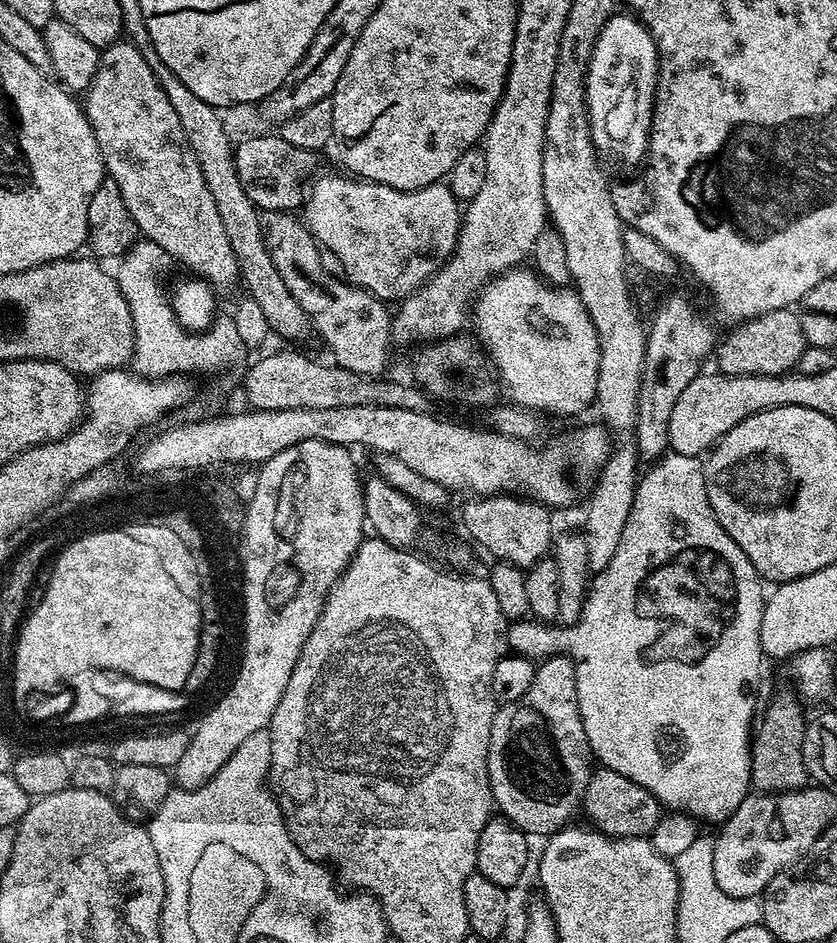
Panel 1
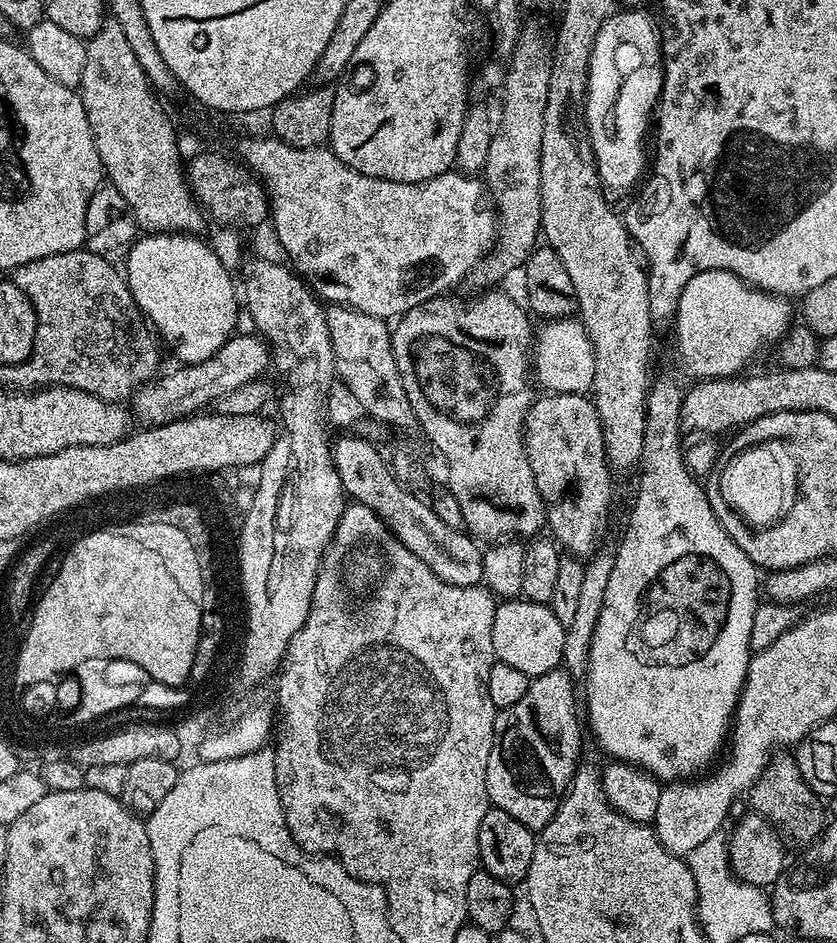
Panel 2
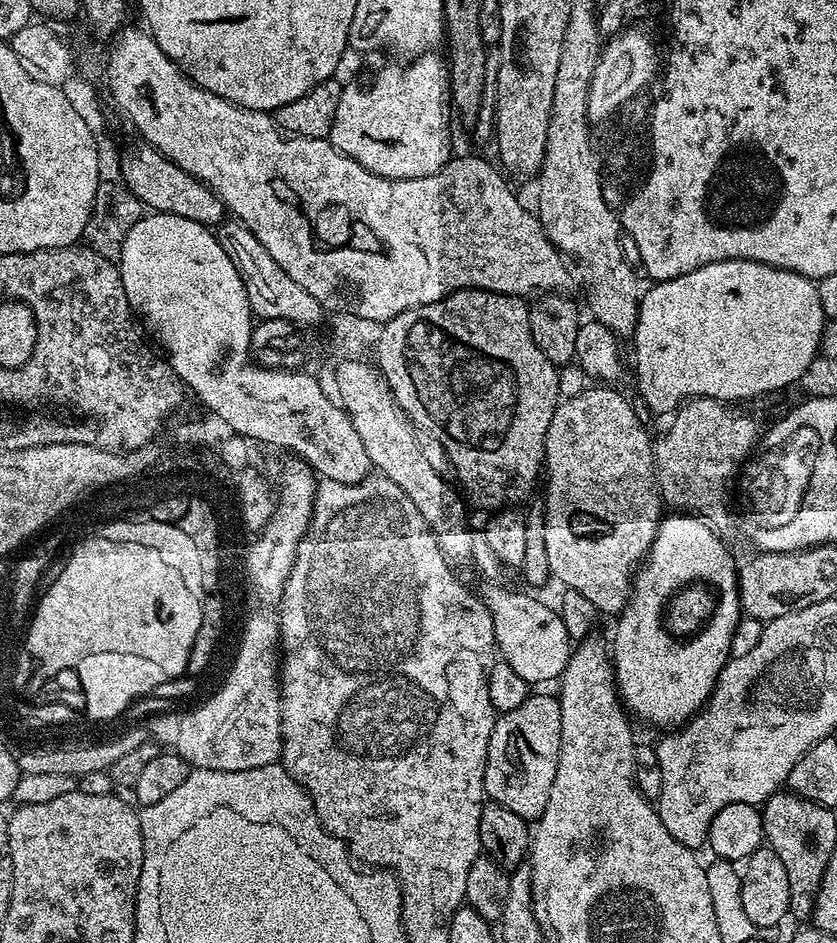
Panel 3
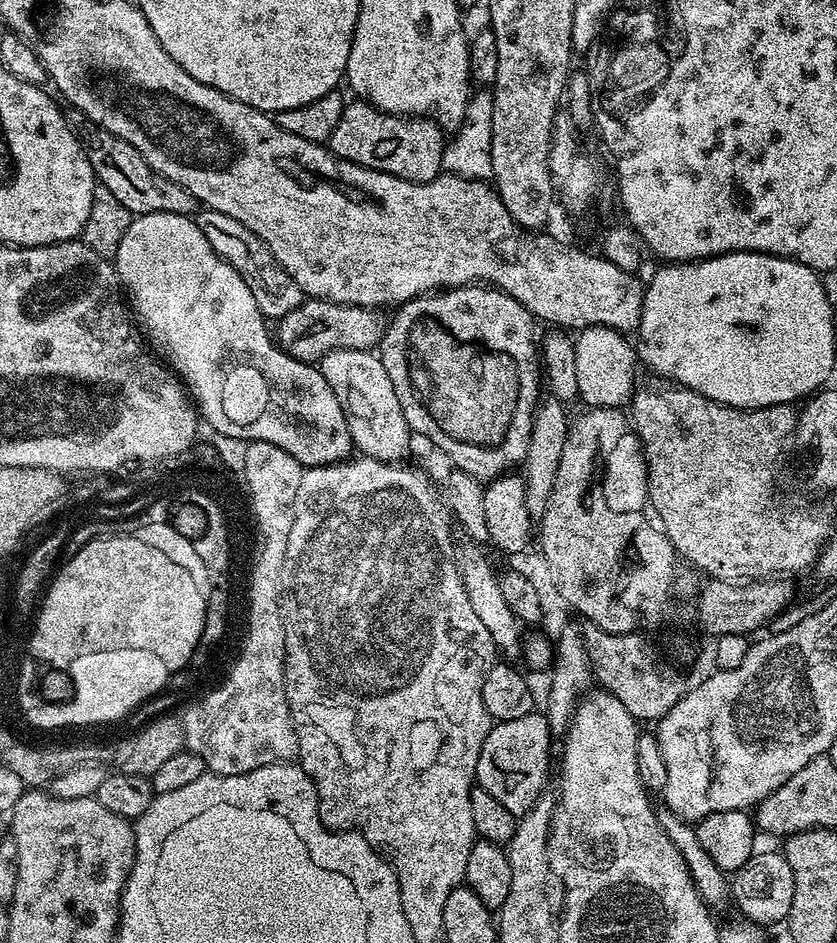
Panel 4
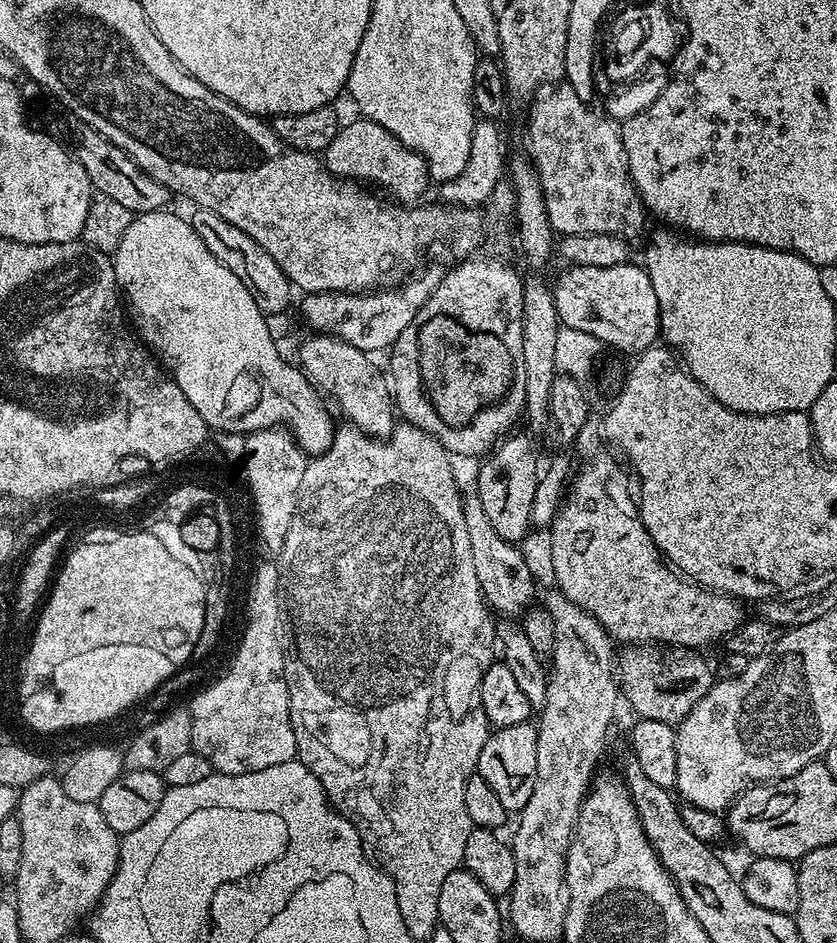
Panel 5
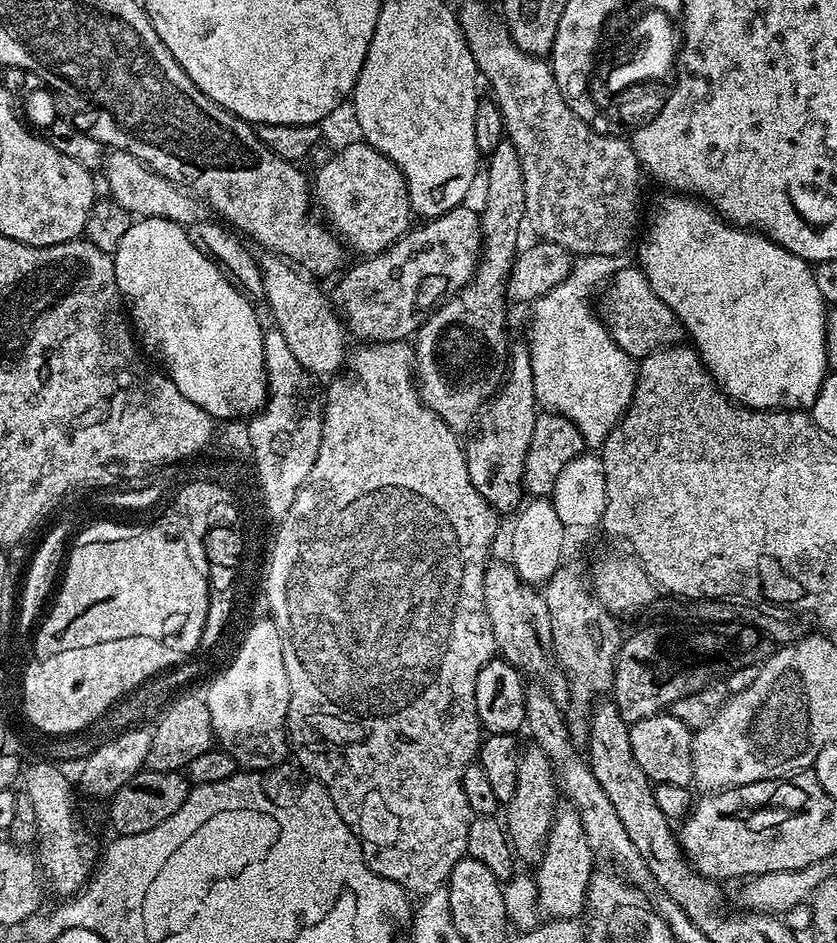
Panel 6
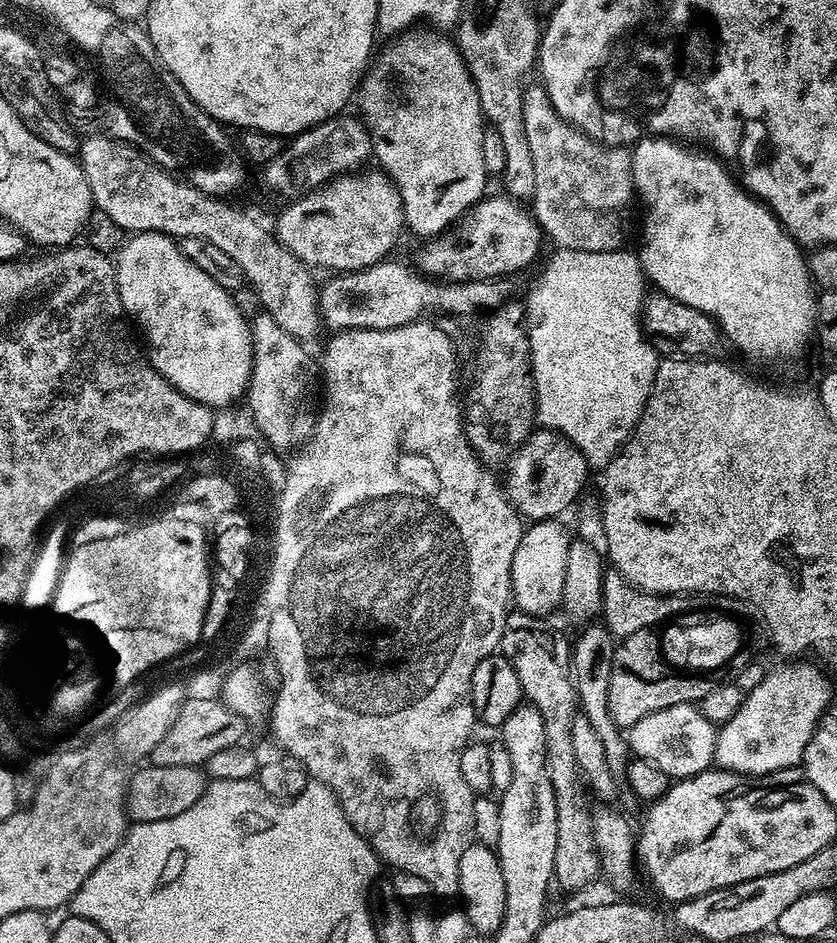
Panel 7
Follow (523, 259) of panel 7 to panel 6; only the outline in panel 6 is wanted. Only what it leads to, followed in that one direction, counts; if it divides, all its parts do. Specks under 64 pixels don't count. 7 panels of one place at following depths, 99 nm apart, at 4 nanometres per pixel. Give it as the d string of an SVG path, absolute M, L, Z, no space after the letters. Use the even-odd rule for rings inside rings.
M461 206L441 216L425 219L421 223L424 224L421 228L413 227L386 251L361 259L361 264L354 265L352 269L349 267L335 281L336 289L330 292L332 306L351 335L353 332L360 342L374 344L415 337L417 330L424 325L430 313L441 308L447 300L452 299L472 281L476 267L480 264L482 237L477 209L468 207Z

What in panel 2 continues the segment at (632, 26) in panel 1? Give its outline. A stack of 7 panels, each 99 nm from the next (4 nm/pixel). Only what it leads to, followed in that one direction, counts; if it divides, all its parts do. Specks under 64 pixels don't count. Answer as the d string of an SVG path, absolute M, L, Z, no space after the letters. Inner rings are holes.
M620 10L609 16L594 42L588 91L582 105L588 141L592 143L596 169L605 189L620 192L623 188L635 189L641 183L646 172L644 139L649 139L663 85L664 53L655 26L640 12Z

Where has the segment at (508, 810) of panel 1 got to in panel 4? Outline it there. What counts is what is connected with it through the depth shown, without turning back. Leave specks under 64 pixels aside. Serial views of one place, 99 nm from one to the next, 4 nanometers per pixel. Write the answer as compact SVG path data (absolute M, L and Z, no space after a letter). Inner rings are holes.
M533 710L522 714L522 718L510 718L493 723L492 728L486 734L486 742L482 742L482 754L478 754L478 766L476 767L476 784L486 790L486 794L498 798L506 810L516 817L525 816L538 802L538 798L545 795L548 784L548 759L552 756L552 739L554 733L548 724L547 715L538 714Z

